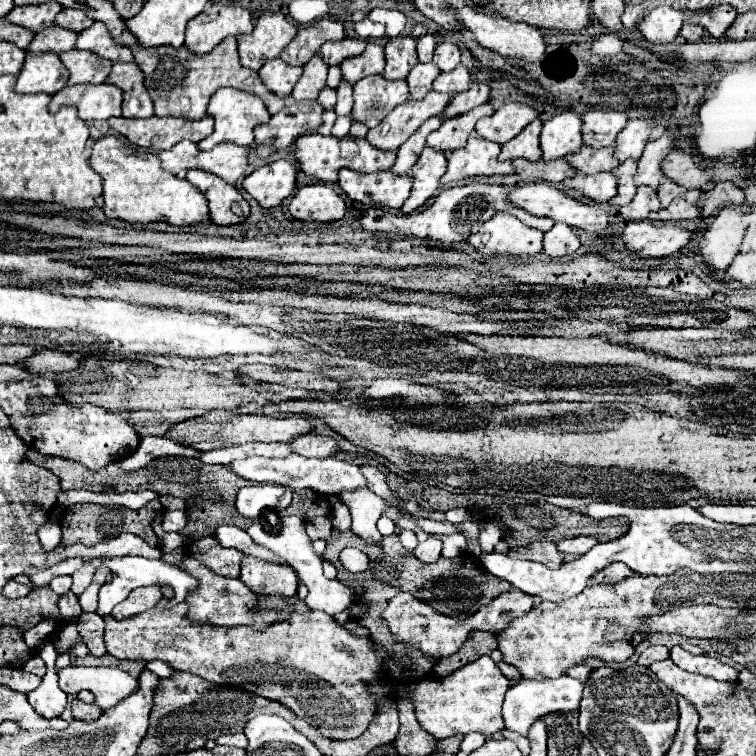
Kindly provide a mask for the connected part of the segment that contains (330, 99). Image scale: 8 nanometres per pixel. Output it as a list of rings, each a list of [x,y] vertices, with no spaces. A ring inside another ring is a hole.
[[[323,88],[321,94],[319,94],[319,98],[317,98],[317,102],[319,102],[325,110],[333,108],[333,106],[335,106],[335,100],[337,100],[337,96],[335,96],[335,90],[331,90],[331,88]]]

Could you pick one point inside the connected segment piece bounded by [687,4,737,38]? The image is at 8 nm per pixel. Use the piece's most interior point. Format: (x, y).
(717, 20)

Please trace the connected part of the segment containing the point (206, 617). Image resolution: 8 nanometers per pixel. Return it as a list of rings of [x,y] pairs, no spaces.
[[[187,556],[183,562],[179,562],[179,568],[183,568],[185,572],[191,572],[191,576],[195,576],[199,580],[199,588],[195,588],[195,592],[191,592],[191,596],[185,598],[189,612],[187,618],[191,622],[201,622],[201,624],[211,624],[211,626],[219,626],[219,628],[239,628],[239,626],[249,626],[255,630],[263,630],[269,628],[275,622],[283,622],[289,618],[289,614],[285,614],[283,610],[275,610],[275,608],[259,608],[259,598],[241,582],[241,580],[231,580],[231,578],[223,578],[211,570],[207,570],[207,566],[199,564],[199,560],[195,560],[193,556]]]

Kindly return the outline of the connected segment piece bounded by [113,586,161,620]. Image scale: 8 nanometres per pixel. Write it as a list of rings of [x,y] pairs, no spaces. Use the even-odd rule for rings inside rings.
[[[159,586],[135,588],[135,592],[131,592],[129,598],[125,598],[123,602],[119,602],[119,604],[115,606],[113,616],[115,616],[117,620],[135,616],[135,614],[139,614],[139,612],[143,612],[143,610],[153,608],[159,600],[161,600],[161,588],[159,588]]]

